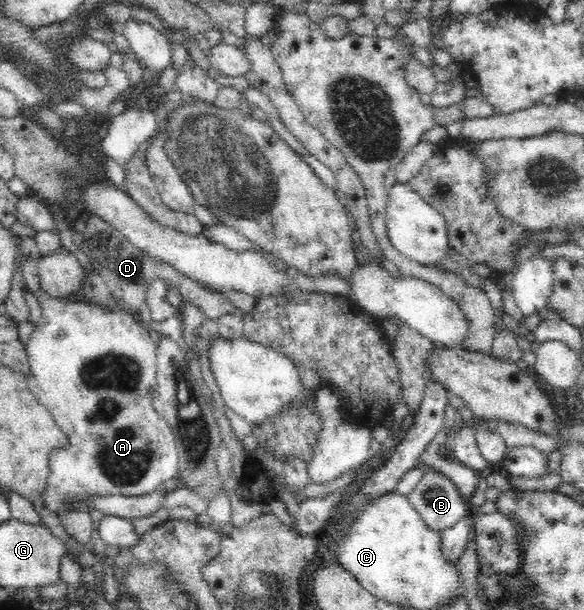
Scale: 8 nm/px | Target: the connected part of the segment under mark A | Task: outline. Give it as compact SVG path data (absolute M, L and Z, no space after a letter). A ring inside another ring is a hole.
M22 257L20 260L22 276L24 277L25 287L28 289L39 304L41 305L42 314L38 324L30 334L26 351L29 359L30 373L25 376L29 389L36 395L40 405L47 408L47 411L53 414L55 423L67 436L69 436L69 447L57 449L49 457L49 466L51 466L51 475L49 475L47 487L41 491L46 508L57 512L65 512L69 509L69 504L74 500L89 499L89 496L106 496L106 495L126 495L141 496L157 491L160 483L165 481L177 481L179 475L179 453L175 436L169 422L164 416L164 403L157 395L157 381L155 381L155 373L157 373L157 343L151 339L151 333L147 329L143 329L144 323L139 323L127 312L119 309L109 310L101 306L89 305L88 303L76 302L74 299L57 298L46 293L39 283L38 263L37 261Z

